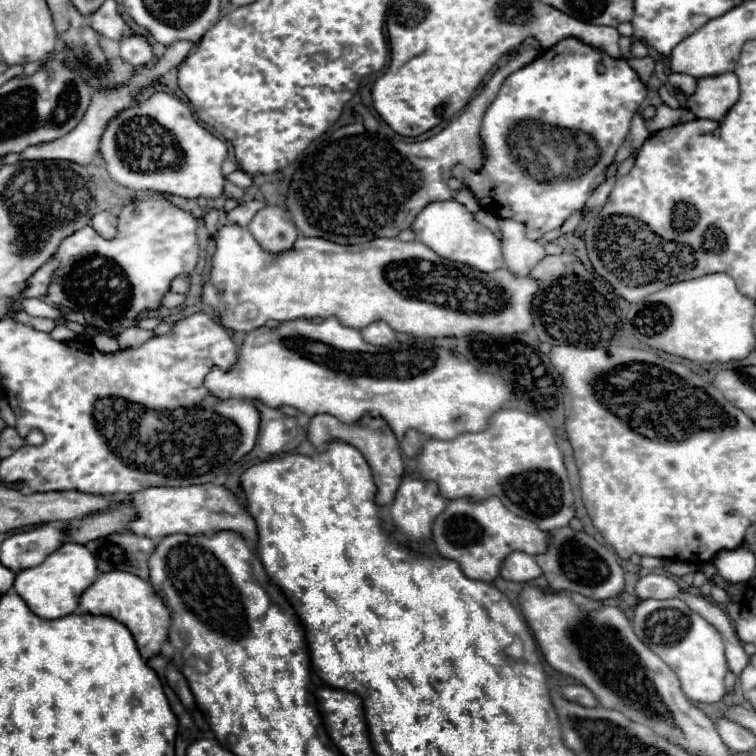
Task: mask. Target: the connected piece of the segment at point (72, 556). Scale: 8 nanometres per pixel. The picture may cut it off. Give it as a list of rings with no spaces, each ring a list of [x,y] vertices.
[[[66,542],[56,552],[48,554],[46,560],[34,568],[26,568],[16,574],[14,592],[24,598],[28,608],[40,618],[62,618],[78,608],[82,592],[98,578],[98,566],[92,552],[78,542]]]

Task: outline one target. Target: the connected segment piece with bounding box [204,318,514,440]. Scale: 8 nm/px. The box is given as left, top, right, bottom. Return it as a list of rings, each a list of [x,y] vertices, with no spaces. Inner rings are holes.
[[[326,318],[324,322],[310,322],[310,320],[290,320],[290,322],[282,322],[280,326],[276,328],[268,328],[268,326],[260,326],[252,332],[248,332],[238,348],[238,360],[228,368],[212,368],[206,376],[204,376],[204,388],[214,394],[216,398],[220,400],[228,400],[228,398],[240,398],[240,400],[246,400],[246,402],[252,402],[252,400],[260,400],[262,404],[270,406],[270,408],[282,408],[282,406],[292,406],[308,416],[314,416],[314,414],[336,414],[336,418],[340,418],[342,422],[356,422],[356,418],[364,416],[364,414],[372,414],[372,416],[380,416],[388,422],[388,426],[392,428],[392,432],[396,434],[398,440],[402,440],[404,432],[406,430],[418,430],[430,438],[444,438],[444,440],[452,440],[456,438],[458,434],[462,432],[480,432],[488,426],[488,418],[492,418],[492,414],[496,414],[496,410],[502,410],[510,400],[512,400],[512,384],[492,372],[482,372],[478,370],[466,356],[458,354],[458,352],[452,352],[448,348],[438,348],[434,346],[432,342],[394,342],[390,346],[372,346],[368,342],[362,340],[360,336],[360,330],[354,330],[354,328],[348,328],[344,324],[340,324],[336,318]]]

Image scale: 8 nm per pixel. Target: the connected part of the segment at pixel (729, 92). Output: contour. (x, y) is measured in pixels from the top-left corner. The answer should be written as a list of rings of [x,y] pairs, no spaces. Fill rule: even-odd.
[[[728,72],[714,78],[700,78],[696,92],[686,102],[696,118],[722,122],[722,118],[738,102],[738,98],[738,78],[736,74]]]

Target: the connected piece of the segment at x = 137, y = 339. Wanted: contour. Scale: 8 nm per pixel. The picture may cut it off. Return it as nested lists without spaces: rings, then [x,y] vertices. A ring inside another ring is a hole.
[[[130,326],[128,330],[122,330],[120,334],[112,334],[112,336],[118,340],[120,348],[136,348],[136,346],[144,344],[148,338],[152,338],[154,332],[152,330],[140,330],[138,326]]]

